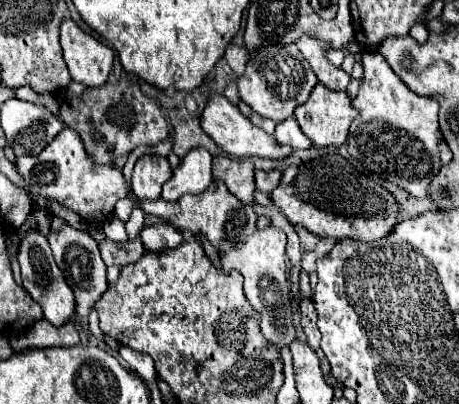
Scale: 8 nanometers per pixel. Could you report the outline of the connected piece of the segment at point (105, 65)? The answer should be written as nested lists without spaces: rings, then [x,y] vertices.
[[[65,19],[61,23],[61,47],[63,59],[75,83],[85,85],[87,89],[107,83],[113,69],[113,51],[79,29],[73,19]]]

